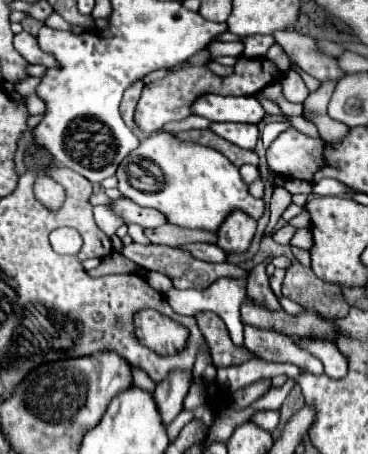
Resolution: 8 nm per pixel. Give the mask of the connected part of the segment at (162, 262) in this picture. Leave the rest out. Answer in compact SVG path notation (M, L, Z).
M129 244L123 248L121 252L123 256L127 256L129 260L133 260L135 264L141 264L143 268L147 270L157 270L161 274L167 274L171 280L173 280L173 286L179 288L179 290L187 290L187 288L197 288L197 290L203 290L207 288L211 282L215 282L217 278L230 277L230 278L242 278L247 275L246 270L240 266L223 263L223 264L207 264L203 260L197 260L197 258L191 258L191 254L187 250L181 250L181 248L173 248L173 246L163 246L163 244Z

